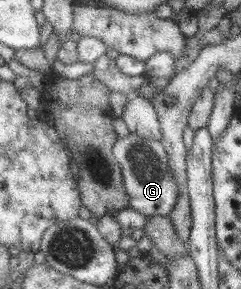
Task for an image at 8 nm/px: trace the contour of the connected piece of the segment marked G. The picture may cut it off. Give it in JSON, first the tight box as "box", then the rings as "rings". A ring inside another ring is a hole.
{"box":[112,134,180,216],"rings":[[[136,134],[118,137],[112,153],[122,172],[122,183],[128,196],[129,208],[147,216],[168,216],[180,191],[167,170],[166,154],[159,140],[147,140]]]}

